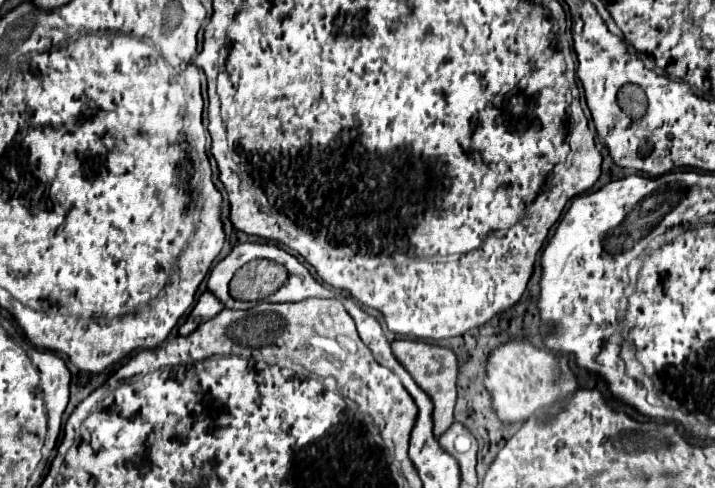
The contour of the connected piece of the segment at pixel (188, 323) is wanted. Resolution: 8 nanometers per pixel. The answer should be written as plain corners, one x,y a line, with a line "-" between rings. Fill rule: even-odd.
204,292
204,294
198,298
196,306
192,308
192,312
188,314
188,318
182,322
182,326
180,326
180,330
178,330
180,336
188,336
190,332
194,332
194,330
198,328
198,324
202,324
202,322
206,322
208,318
216,316
220,310
224,310
224,306
214,298
214,294

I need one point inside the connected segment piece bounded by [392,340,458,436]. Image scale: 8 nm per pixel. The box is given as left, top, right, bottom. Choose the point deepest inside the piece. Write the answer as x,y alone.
434,369

